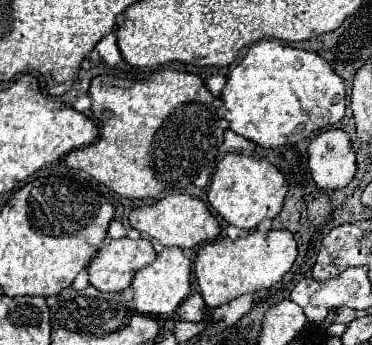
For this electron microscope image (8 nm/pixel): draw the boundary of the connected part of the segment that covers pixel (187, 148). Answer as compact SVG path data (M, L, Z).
M157 70L145 80L121 80L115 76L95 76L89 86L91 114L99 124L99 138L89 146L77 148L65 156L69 168L85 170L97 182L105 184L123 198L159 198L173 192L191 194L207 202L203 192L211 182L211 172L219 160L219 146L223 144L221 118L211 92L197 74Z

